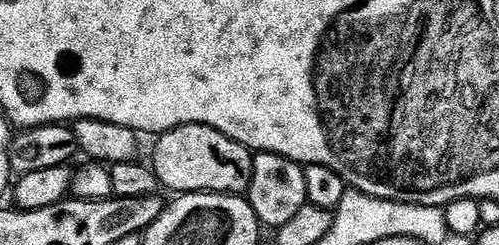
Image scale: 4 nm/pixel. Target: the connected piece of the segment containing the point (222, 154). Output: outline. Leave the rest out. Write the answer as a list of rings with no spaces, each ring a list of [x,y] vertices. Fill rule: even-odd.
[[[177,126],[157,139],[152,169],[159,183],[175,195],[236,194],[245,195],[252,184],[254,154],[227,134],[210,126]]]

